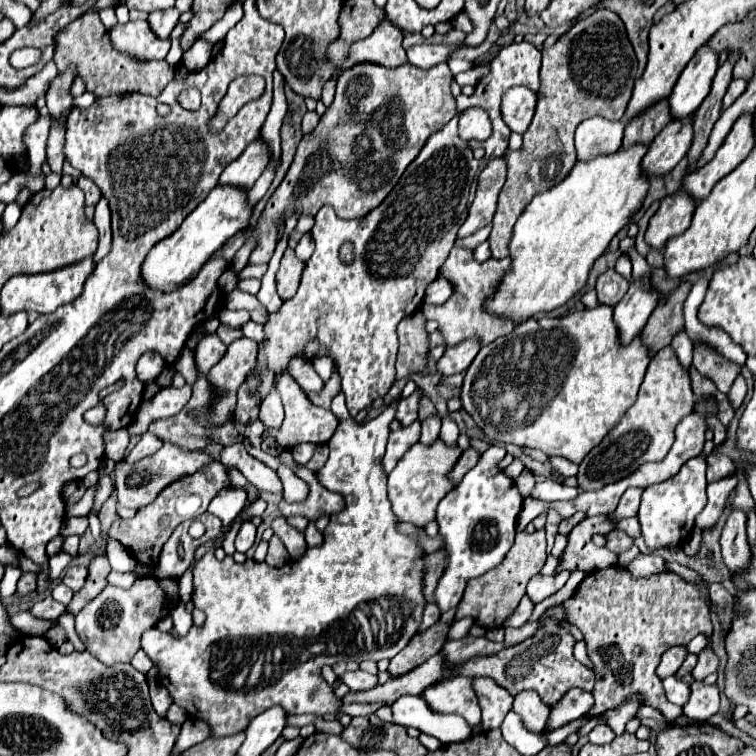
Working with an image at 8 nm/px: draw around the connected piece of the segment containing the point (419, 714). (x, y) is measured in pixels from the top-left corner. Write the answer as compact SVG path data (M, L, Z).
M403 695L393 705L393 719L405 727L417 727L441 739L445 745L471 737L471 727L459 715L437 715L429 709L421 695Z

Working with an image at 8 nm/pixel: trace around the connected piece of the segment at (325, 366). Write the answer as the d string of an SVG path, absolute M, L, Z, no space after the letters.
M315 359L313 361L313 367L321 375L323 381L329 381L331 379L331 375L333 375L333 361L331 359Z

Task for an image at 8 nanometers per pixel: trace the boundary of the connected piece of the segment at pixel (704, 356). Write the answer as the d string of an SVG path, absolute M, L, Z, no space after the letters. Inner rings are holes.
M695 345L695 353L693 353L693 367L703 375L709 377L719 391L729 393L733 379L739 375L741 367L737 363L727 361L725 357L721 357L717 351L705 347L705 345Z

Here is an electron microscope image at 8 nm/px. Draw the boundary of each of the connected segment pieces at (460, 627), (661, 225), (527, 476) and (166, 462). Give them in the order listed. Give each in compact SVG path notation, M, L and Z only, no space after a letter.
M470 617L455 620L449 628L448 640L458 640L467 636L473 623L474 620Z
M677 191L675 195L661 199L661 207L651 217L645 233L647 245L657 251L663 249L671 237L681 235L689 227L693 211L695 203L683 191Z
M523 471L520 476L515 480L515 484L517 485L520 493L524 497L527 497L533 490L536 481L534 475L531 474L530 471Z
M163 443L163 447L157 453L137 461L135 465L123 463L121 473L119 473L119 497L117 497L117 505L131 507L131 509L141 509L141 507L149 505L149 501L153 501L157 497L161 487L167 487L173 479L177 479L181 475L187 475L187 473L193 473L193 471L201 469L209 459L211 457L205 455L205 453L187 451L187 449L181 449L181 447L173 445L173 443Z

